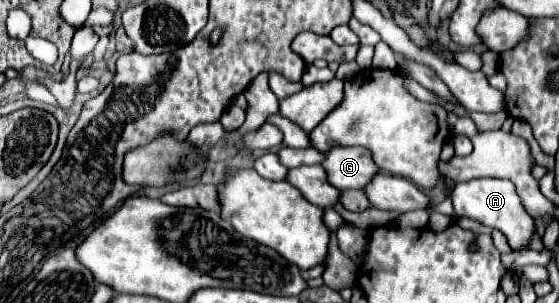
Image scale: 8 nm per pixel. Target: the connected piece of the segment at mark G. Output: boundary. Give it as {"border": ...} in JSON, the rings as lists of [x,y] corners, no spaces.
{"border":[[[334,146],[332,150],[324,152],[322,168],[326,170],[326,180],[338,190],[362,190],[378,172],[370,152],[362,150],[360,146]]]}

